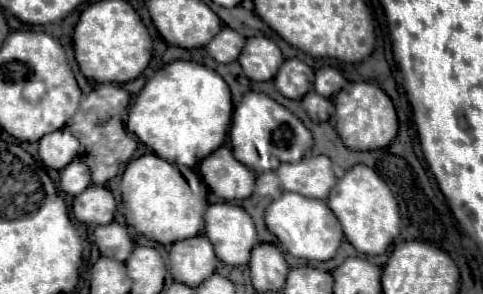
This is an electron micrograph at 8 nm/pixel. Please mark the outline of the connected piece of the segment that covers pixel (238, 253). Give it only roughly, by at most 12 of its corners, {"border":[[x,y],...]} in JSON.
{"border":[[236,204],[206,210],[216,256],[246,264],[256,244],[250,214]]}

